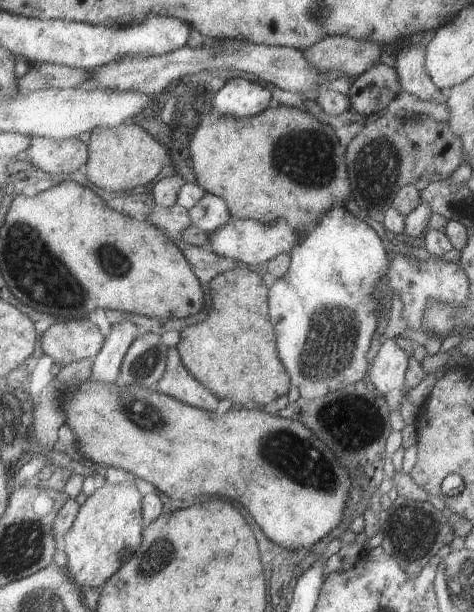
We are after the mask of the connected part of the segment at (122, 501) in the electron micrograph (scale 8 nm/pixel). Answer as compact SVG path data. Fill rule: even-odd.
M99 483L98 488L89 497L87 497L86 502L80 507L80 512L77 521L73 524L73 527L64 535L62 538L62 546L67 554L67 569L69 569L70 574L73 575L73 579L77 580L79 586L83 587L85 590L95 589L95 587L103 587L109 579L111 579L130 559L130 555L137 553L140 549L141 544L144 542L144 531L146 528L146 523L144 522L144 497L141 495L141 491L137 488L135 484L111 484L111 483Z

